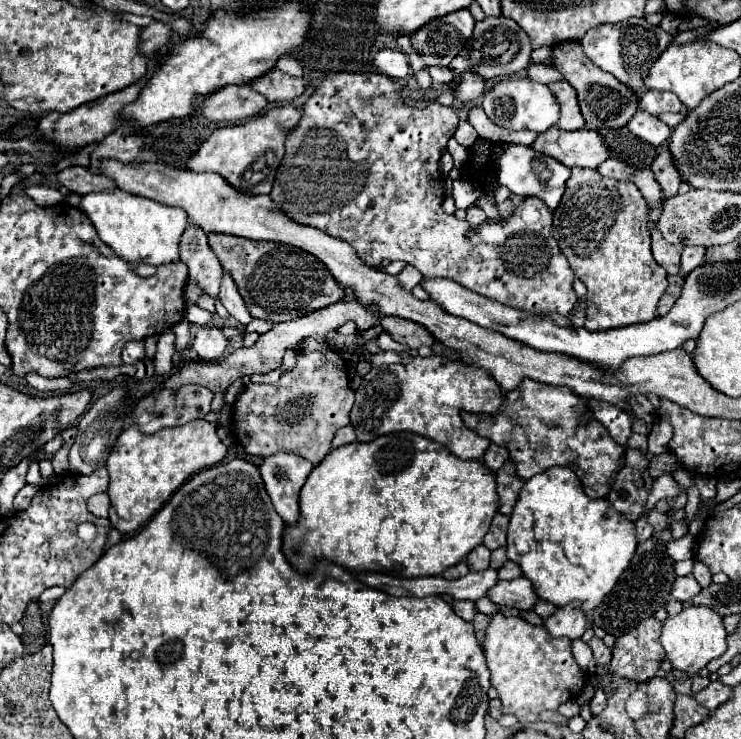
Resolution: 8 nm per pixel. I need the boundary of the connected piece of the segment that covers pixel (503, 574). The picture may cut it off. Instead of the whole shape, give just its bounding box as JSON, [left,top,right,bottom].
[497,561,521,579]

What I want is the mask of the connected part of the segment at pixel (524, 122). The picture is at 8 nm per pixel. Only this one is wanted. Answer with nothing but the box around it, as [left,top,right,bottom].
[481,77,559,133]

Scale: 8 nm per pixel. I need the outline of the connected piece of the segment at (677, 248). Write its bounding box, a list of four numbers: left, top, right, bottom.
[651,227,683,273]

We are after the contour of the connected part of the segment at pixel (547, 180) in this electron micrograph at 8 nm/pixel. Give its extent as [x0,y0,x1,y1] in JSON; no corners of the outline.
[497,145,571,211]

